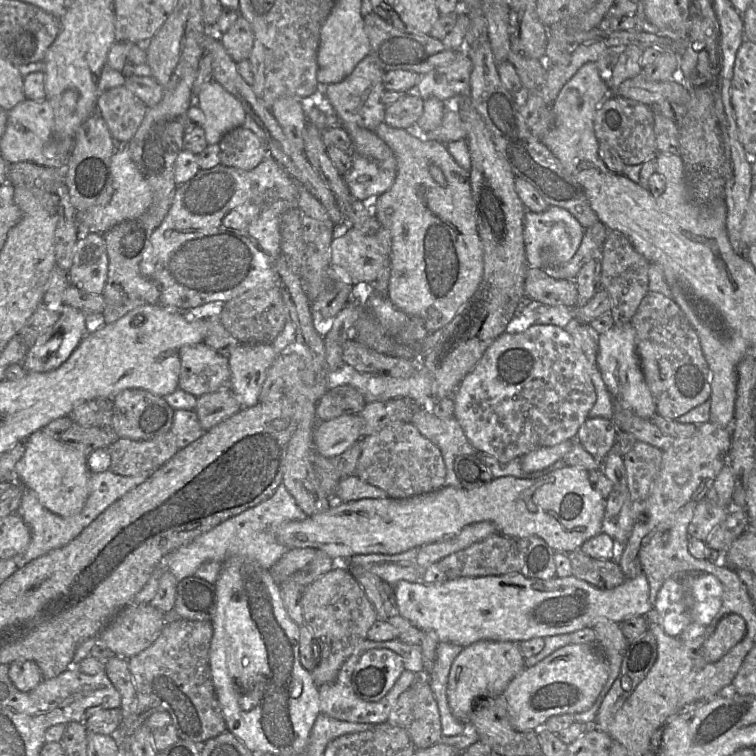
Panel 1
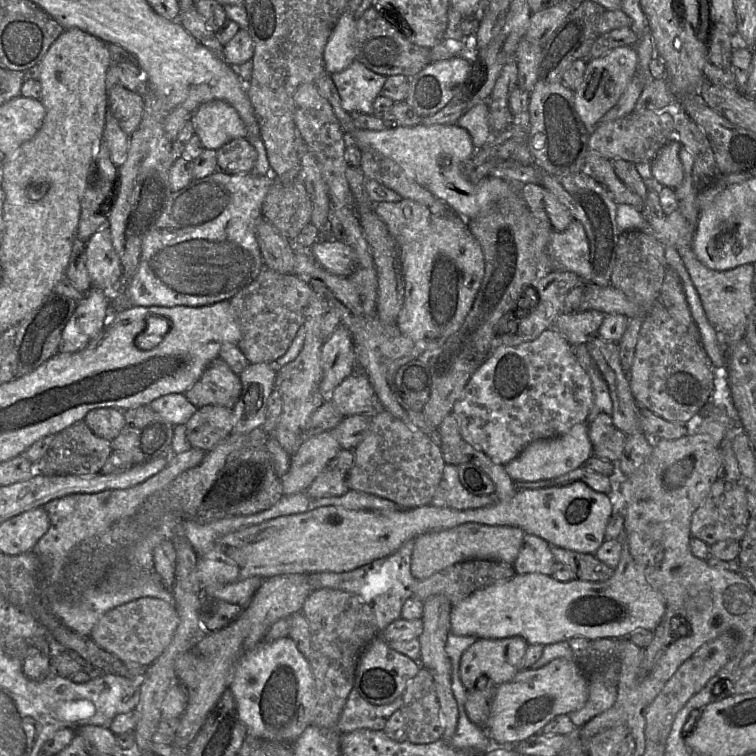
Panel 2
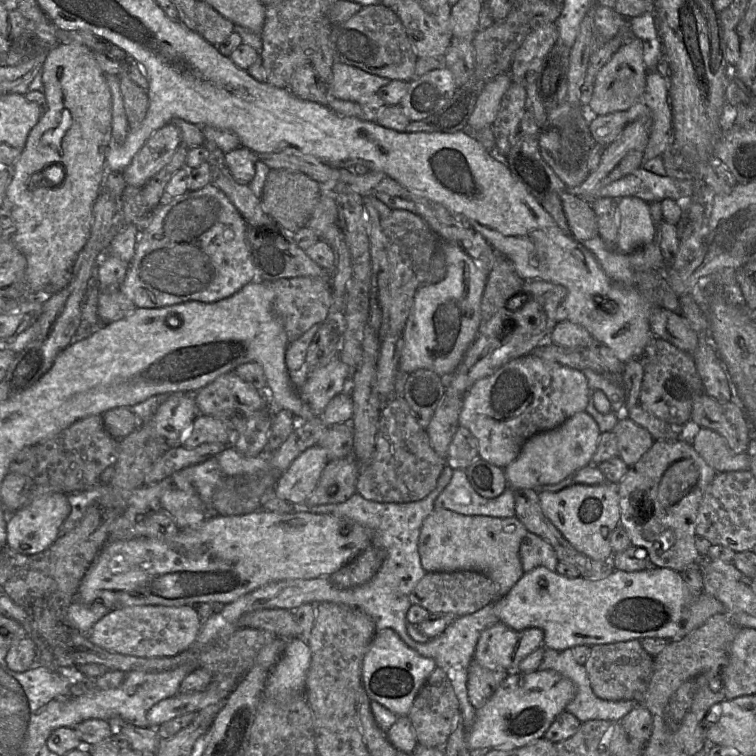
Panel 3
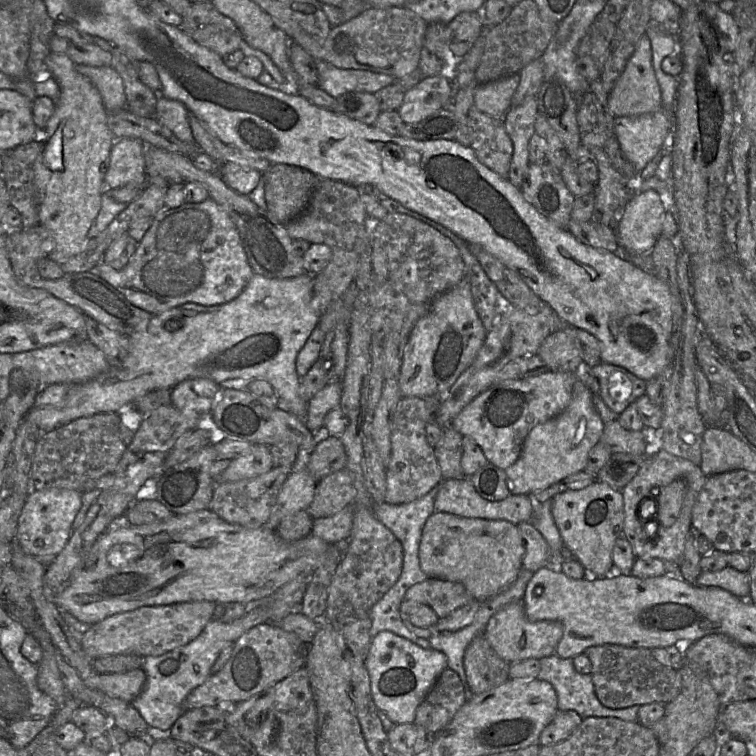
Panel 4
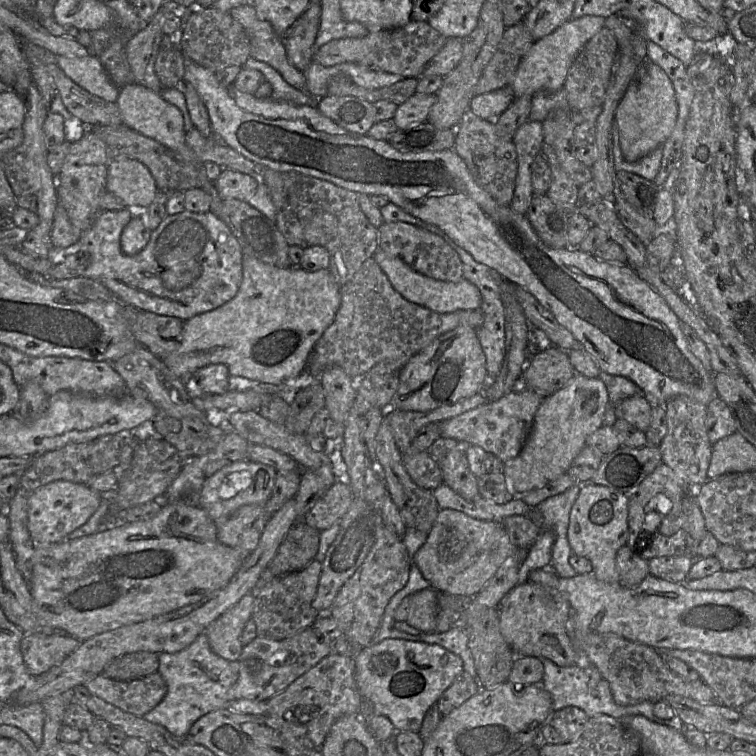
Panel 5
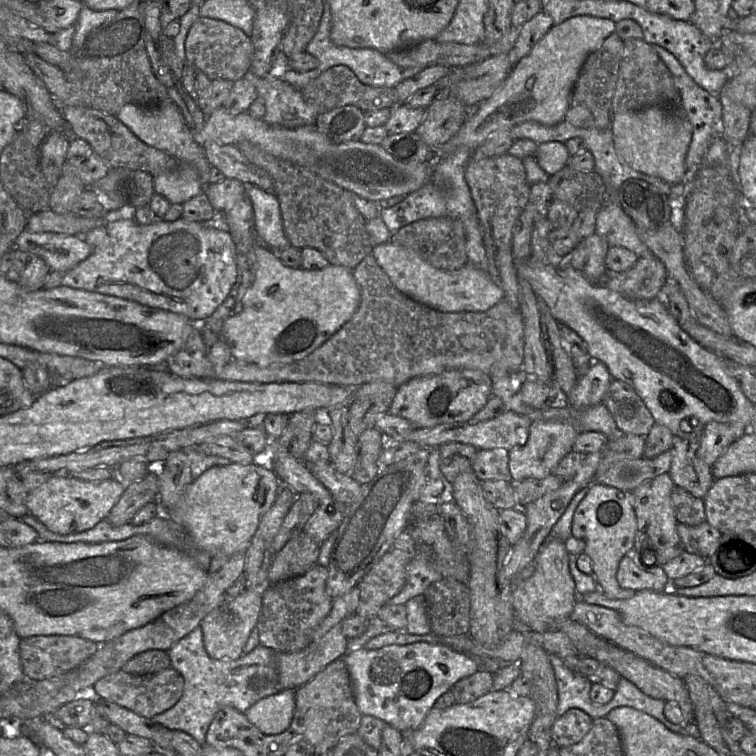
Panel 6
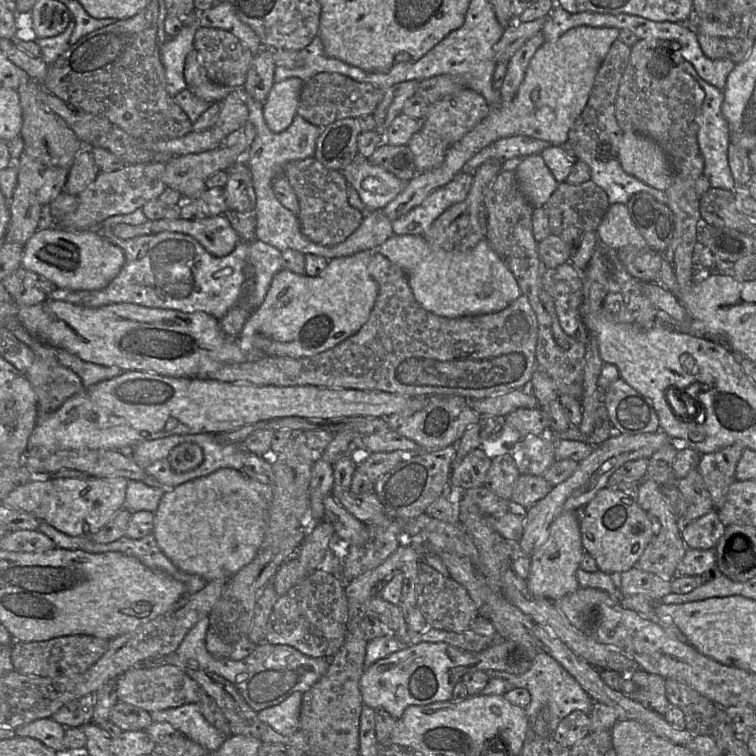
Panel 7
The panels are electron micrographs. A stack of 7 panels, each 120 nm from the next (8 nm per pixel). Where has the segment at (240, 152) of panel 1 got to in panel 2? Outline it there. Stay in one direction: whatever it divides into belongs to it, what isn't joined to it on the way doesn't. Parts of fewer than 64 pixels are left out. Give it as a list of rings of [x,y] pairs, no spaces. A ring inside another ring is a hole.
[[[247,137],[236,138],[217,150],[218,170],[227,174],[250,173],[257,160],[257,151]]]

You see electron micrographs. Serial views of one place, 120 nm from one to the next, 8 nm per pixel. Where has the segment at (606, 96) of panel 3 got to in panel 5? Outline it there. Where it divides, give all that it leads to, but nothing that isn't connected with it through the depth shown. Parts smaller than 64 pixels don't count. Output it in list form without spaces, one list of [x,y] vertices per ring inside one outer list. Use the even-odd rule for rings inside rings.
[[[647,59],[638,78],[627,88],[615,110],[624,159],[635,162],[660,148],[672,132],[677,116],[678,105],[672,82],[657,64]]]

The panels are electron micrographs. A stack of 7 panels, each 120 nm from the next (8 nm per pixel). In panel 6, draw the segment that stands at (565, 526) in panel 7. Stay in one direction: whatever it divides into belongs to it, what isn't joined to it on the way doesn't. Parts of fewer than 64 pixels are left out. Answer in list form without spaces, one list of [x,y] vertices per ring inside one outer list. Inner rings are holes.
[[[547,537],[534,559],[534,566],[535,572],[530,578],[514,583],[512,604],[515,631],[552,630],[555,621],[569,618],[579,596],[569,569],[569,551],[563,541]]]

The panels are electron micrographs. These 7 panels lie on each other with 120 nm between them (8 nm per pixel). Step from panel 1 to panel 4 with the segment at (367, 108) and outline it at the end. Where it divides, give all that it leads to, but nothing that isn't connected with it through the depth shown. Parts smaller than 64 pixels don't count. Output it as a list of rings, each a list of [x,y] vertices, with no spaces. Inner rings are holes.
[[[319,64],[317,86],[333,98],[350,92],[373,93],[397,82],[394,77],[367,70],[341,69]]]

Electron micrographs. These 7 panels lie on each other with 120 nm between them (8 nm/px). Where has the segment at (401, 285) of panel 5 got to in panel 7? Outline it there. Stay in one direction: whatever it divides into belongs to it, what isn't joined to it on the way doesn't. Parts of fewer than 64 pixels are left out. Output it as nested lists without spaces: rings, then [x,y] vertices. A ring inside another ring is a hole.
[[[394,234],[378,246],[376,251],[404,270],[415,300],[425,310],[438,316],[457,318],[498,312],[522,295],[514,274],[486,239],[482,239],[470,250],[448,252],[429,243],[422,235]]]

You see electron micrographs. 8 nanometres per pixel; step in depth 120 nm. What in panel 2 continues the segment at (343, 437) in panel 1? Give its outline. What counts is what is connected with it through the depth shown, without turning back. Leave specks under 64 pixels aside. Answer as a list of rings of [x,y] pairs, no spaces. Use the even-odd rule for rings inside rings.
[[[331,430],[306,440],[292,456],[287,473],[281,478],[282,494],[306,493],[341,446]]]

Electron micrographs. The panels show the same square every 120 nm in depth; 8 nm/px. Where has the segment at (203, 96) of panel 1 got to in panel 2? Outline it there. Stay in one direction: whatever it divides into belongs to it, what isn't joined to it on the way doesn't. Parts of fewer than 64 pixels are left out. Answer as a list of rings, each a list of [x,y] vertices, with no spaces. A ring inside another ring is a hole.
[[[216,100],[196,108],[192,115],[194,132],[204,149],[218,150],[236,138],[247,137],[247,128],[238,112],[225,101]]]

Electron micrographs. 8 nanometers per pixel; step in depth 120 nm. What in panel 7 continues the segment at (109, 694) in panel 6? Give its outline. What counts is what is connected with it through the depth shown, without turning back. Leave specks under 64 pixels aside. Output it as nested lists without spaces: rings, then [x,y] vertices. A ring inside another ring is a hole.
[[[164,664],[155,668],[131,667],[116,678],[116,692],[119,702],[131,704],[147,712],[175,708],[184,704],[198,705],[205,719],[224,736],[232,735],[224,714],[194,679],[177,666]]]

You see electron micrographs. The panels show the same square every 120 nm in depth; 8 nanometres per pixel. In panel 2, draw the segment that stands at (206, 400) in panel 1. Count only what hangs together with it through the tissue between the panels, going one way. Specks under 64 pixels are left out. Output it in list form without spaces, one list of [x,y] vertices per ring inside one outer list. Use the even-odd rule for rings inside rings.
[[[206,405],[197,409],[186,424],[186,435],[192,448],[213,449],[226,439],[234,427],[233,409],[219,405]]]

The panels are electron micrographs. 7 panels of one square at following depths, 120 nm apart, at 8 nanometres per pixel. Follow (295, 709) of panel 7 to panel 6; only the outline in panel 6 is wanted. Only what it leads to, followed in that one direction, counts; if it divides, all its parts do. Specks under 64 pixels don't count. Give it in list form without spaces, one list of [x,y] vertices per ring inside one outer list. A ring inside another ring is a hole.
[[[284,689],[258,700],[245,715],[263,733],[275,735],[290,726],[294,711],[295,689]]]

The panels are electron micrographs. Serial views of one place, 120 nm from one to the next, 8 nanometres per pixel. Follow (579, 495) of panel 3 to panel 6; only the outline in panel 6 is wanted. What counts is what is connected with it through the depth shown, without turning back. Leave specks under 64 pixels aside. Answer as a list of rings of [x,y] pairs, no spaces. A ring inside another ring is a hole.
[[[593,482],[575,510],[572,522],[573,537],[570,537],[569,542],[579,554],[585,553],[591,558],[593,576],[608,598],[627,599],[636,594],[634,590],[622,588],[617,581],[619,563],[633,549],[636,533],[633,492]]]

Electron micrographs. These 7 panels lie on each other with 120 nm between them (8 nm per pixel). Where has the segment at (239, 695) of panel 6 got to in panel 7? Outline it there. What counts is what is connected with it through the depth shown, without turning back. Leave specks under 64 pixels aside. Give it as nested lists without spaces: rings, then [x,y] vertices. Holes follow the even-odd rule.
[[[209,615],[201,618],[187,633],[175,653],[193,668],[201,668],[230,681],[256,712],[275,706],[294,692],[308,691],[326,672],[330,658],[311,657],[289,645],[261,642],[242,660],[215,658],[205,646],[210,628]],[[184,704],[179,707],[149,712],[153,722],[167,722],[183,735],[207,750],[217,750],[225,737],[203,716],[198,705]]]

